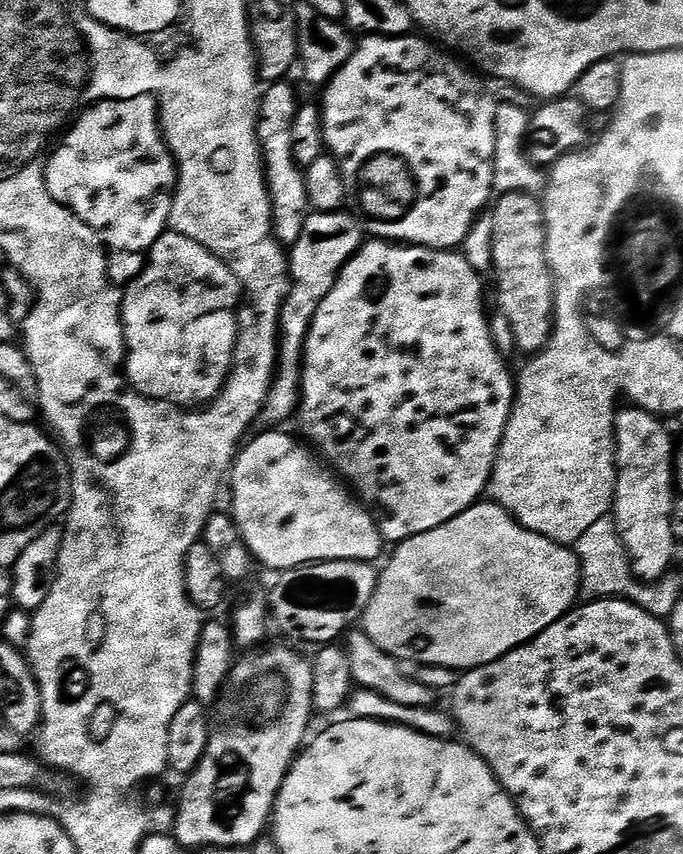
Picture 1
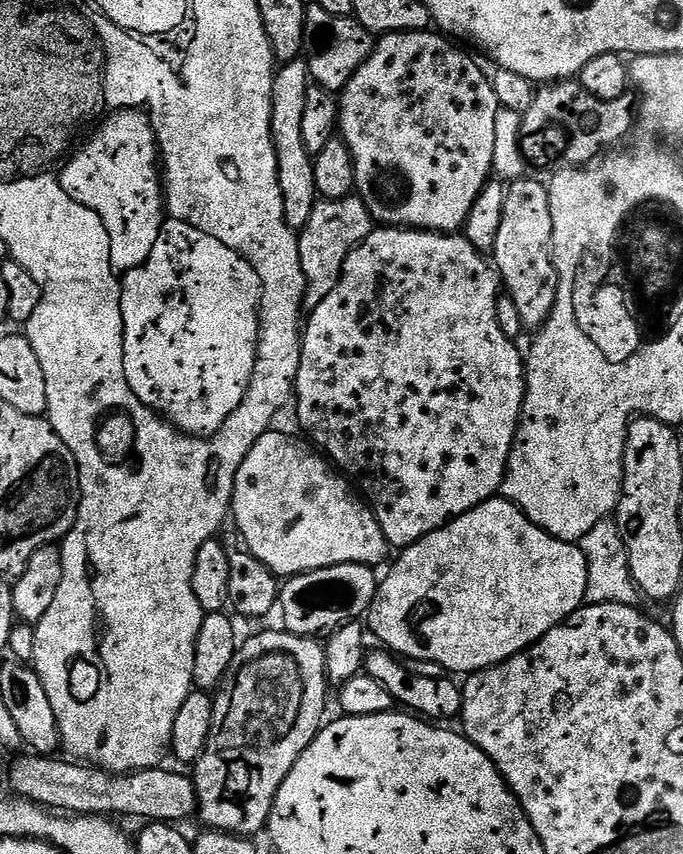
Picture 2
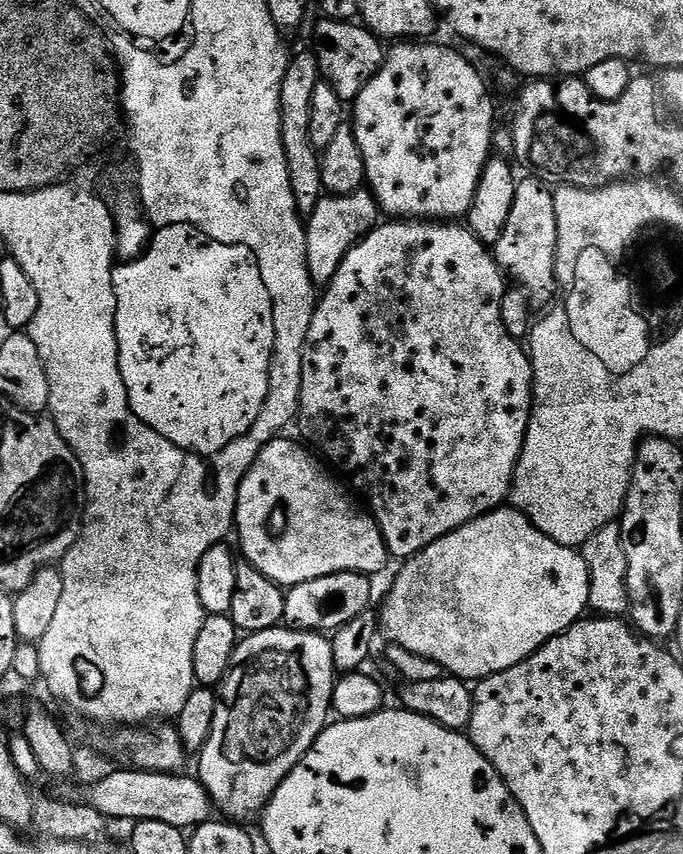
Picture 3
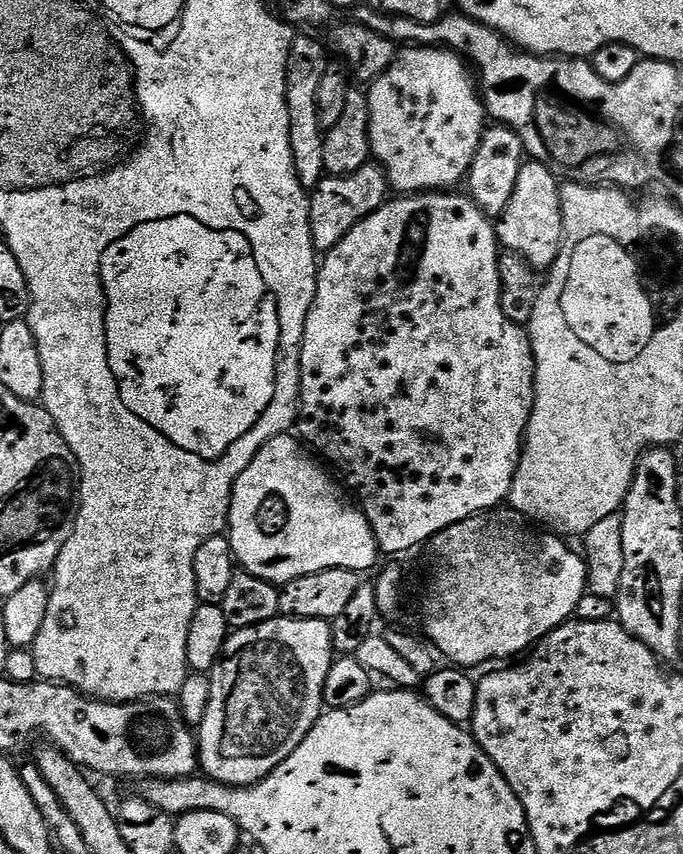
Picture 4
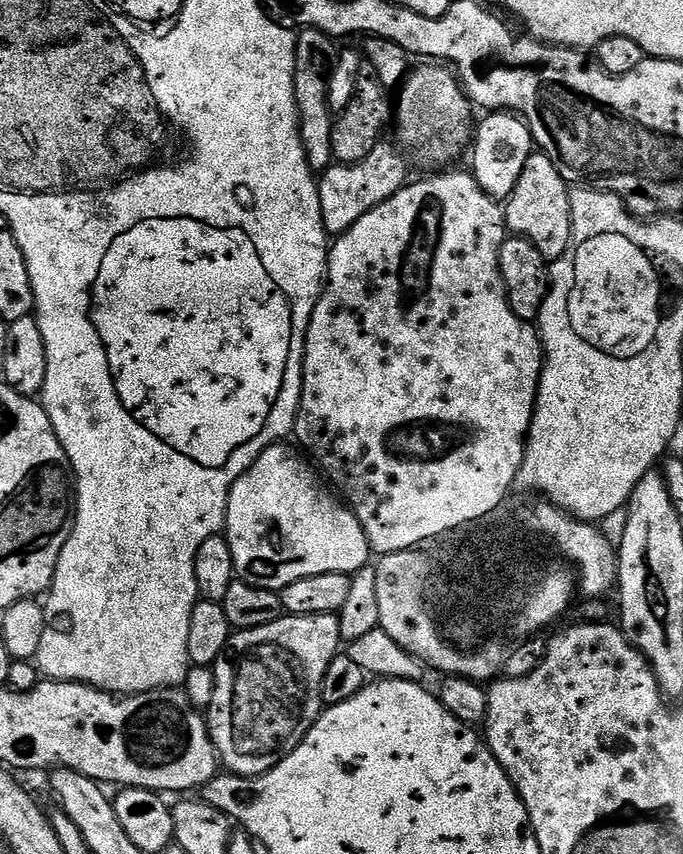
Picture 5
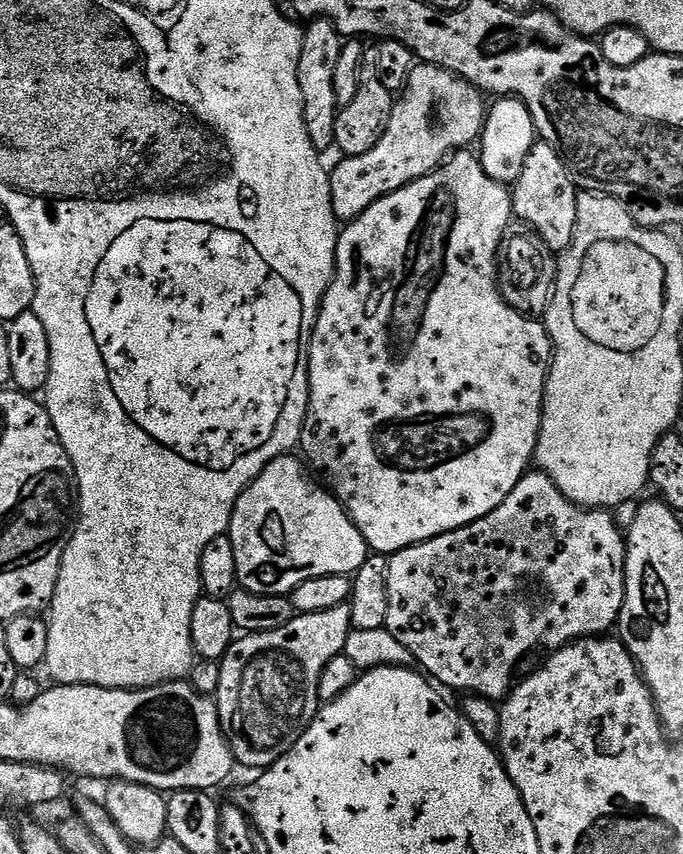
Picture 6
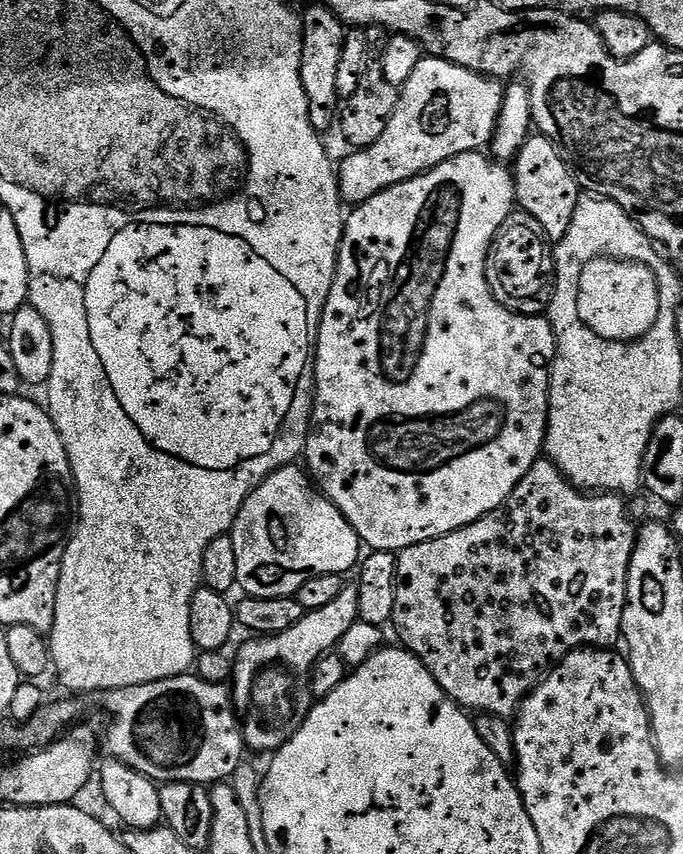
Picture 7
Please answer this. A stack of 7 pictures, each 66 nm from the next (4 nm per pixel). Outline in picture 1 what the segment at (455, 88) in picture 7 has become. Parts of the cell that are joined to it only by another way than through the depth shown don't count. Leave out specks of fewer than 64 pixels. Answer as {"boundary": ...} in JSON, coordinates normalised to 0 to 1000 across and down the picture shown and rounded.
{"boundary":[[[458,247],[448,255],[448,265],[442,265],[442,279],[425,288],[422,302],[422,321],[425,331],[422,347],[416,350],[416,357],[410,361],[410,396],[407,399],[407,434],[400,444],[398,454],[392,459],[392,466],[387,478],[381,482],[379,495],[387,499],[410,499],[414,492],[422,492],[435,486],[439,461],[442,458],[442,432],[445,429],[445,403],[451,398],[451,388],[460,377],[460,368],[466,368],[466,358],[489,340],[489,330],[498,324],[498,317],[510,310],[510,304],[527,287],[534,285],[536,273],[527,266],[526,258],[514,247],[496,248]]]}

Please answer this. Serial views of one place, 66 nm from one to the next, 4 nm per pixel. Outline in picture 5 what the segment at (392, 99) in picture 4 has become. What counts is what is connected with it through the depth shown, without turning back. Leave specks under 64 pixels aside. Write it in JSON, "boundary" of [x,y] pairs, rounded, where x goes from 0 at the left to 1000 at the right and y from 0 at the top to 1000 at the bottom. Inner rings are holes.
{"boundary":[[[621,73],[616,76],[616,80],[605,78],[590,90],[592,104],[586,108],[586,123],[580,122],[577,126],[578,163],[599,179],[603,177],[621,183],[625,178],[633,178],[634,190],[650,192],[656,187],[656,178],[668,183],[673,172],[687,167],[688,156],[694,150],[694,126],[660,78],[646,77],[638,73]],[[650,155],[656,155],[656,173],[650,170]]]}

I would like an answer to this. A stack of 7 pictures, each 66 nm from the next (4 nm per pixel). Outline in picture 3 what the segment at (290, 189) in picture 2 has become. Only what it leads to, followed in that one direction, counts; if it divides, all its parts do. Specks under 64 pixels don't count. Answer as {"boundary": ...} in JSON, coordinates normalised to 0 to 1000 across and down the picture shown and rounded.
{"boundary":[[[447,59],[426,67],[422,81],[410,97],[410,148],[413,150],[413,171],[419,178],[419,194],[425,201],[425,218],[430,222],[433,241],[441,249],[460,246],[469,235],[474,214],[469,203],[469,178],[454,166],[454,110],[460,101],[471,93],[469,80],[463,75],[463,62]]]}

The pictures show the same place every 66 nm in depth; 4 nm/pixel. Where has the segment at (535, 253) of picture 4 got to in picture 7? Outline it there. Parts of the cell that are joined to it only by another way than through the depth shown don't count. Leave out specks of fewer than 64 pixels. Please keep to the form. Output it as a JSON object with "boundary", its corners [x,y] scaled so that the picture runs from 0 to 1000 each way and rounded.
{"boundary":[[[789,157],[775,158],[753,189],[753,214],[760,247],[776,251],[776,255],[794,265],[804,282],[820,282],[829,269],[835,269],[835,260],[840,260],[840,246],[849,235],[852,221],[837,207],[832,191],[821,185],[810,164]]]}

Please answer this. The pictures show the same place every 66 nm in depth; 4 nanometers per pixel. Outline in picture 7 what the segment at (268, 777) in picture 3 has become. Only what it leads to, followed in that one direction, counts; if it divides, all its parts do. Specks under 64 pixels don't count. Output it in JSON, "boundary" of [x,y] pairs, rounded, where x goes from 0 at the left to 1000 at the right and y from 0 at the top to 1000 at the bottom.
{"boundary":[[[507,686],[489,705],[471,710],[458,717],[447,715],[445,722],[425,738],[413,738],[400,745],[363,747],[363,751],[347,761],[340,780],[337,809],[340,824],[346,829],[346,842],[351,845],[351,854],[357,861],[359,872],[375,881],[403,882],[425,863],[445,848],[445,842],[457,830],[460,816],[457,814],[457,786],[470,768],[479,768],[493,758],[510,738],[526,727],[524,691],[520,686]]]}

